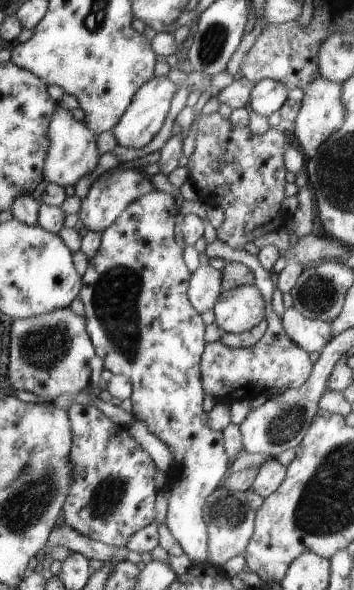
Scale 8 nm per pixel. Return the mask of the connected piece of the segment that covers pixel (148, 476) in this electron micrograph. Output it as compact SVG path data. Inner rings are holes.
M73 403L68 410L68 419L72 434L69 455L72 483L62 506L64 525L97 542L125 546L134 533L156 521L155 503L158 490L155 485L155 473L158 468L149 453L128 433L128 428L115 424L95 405L83 406Z

